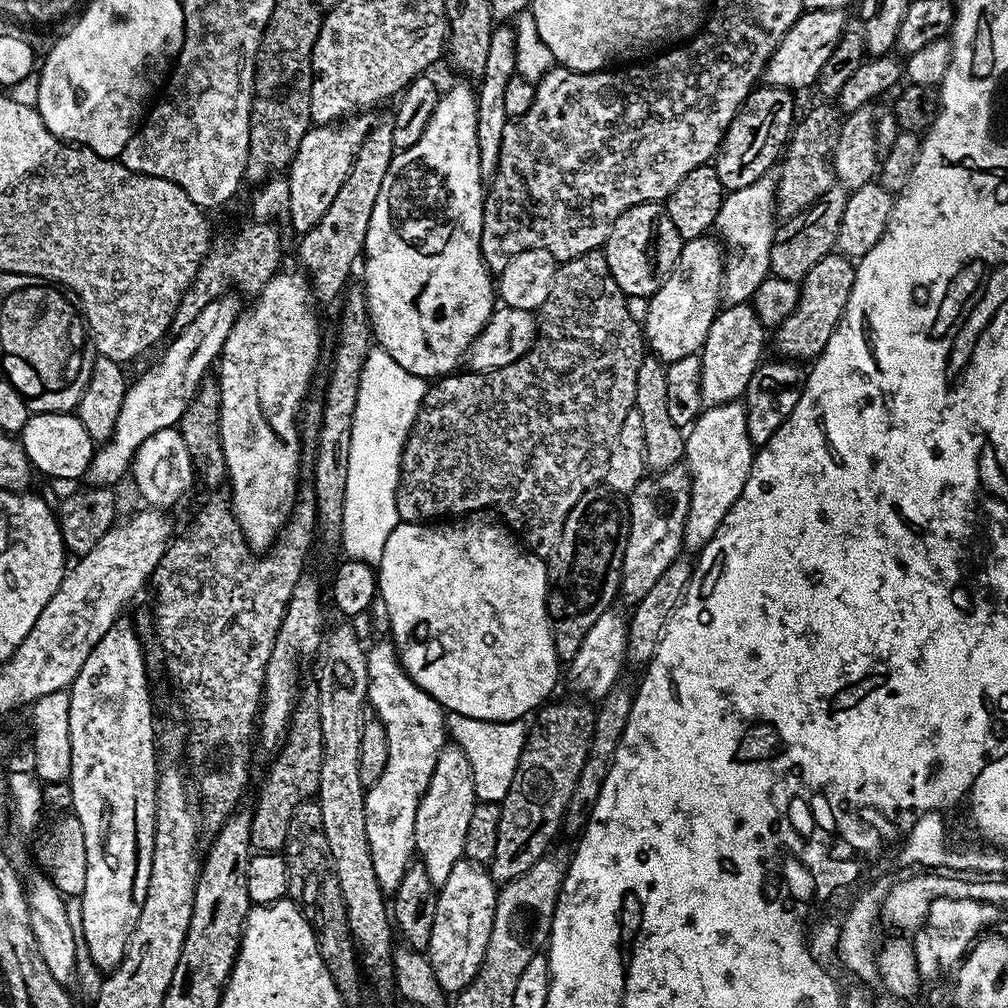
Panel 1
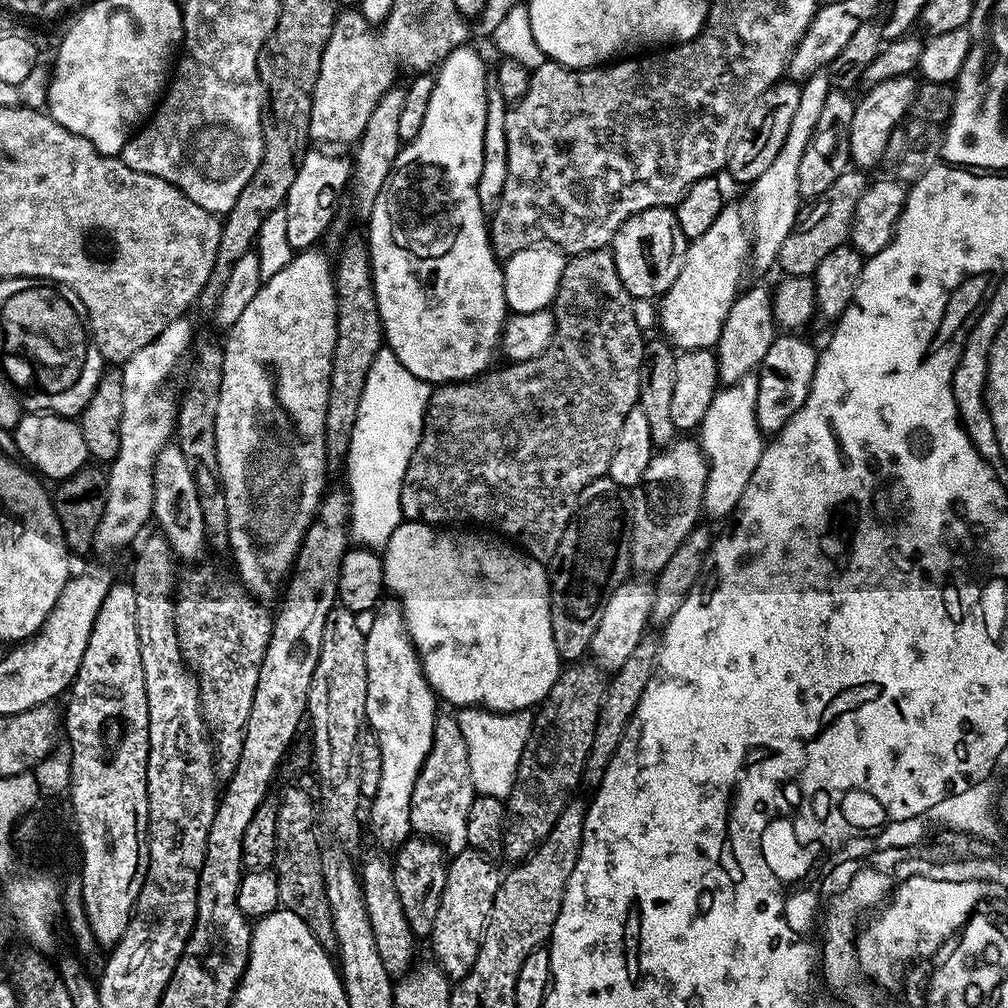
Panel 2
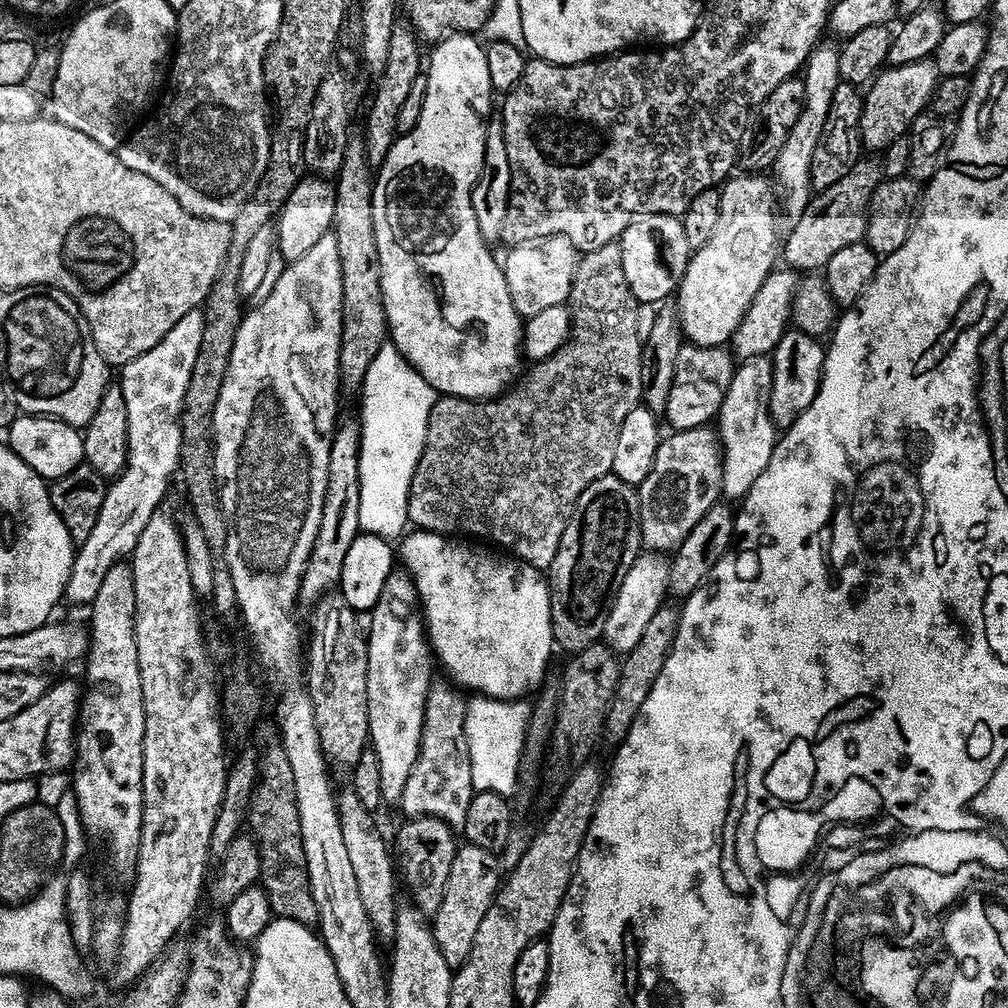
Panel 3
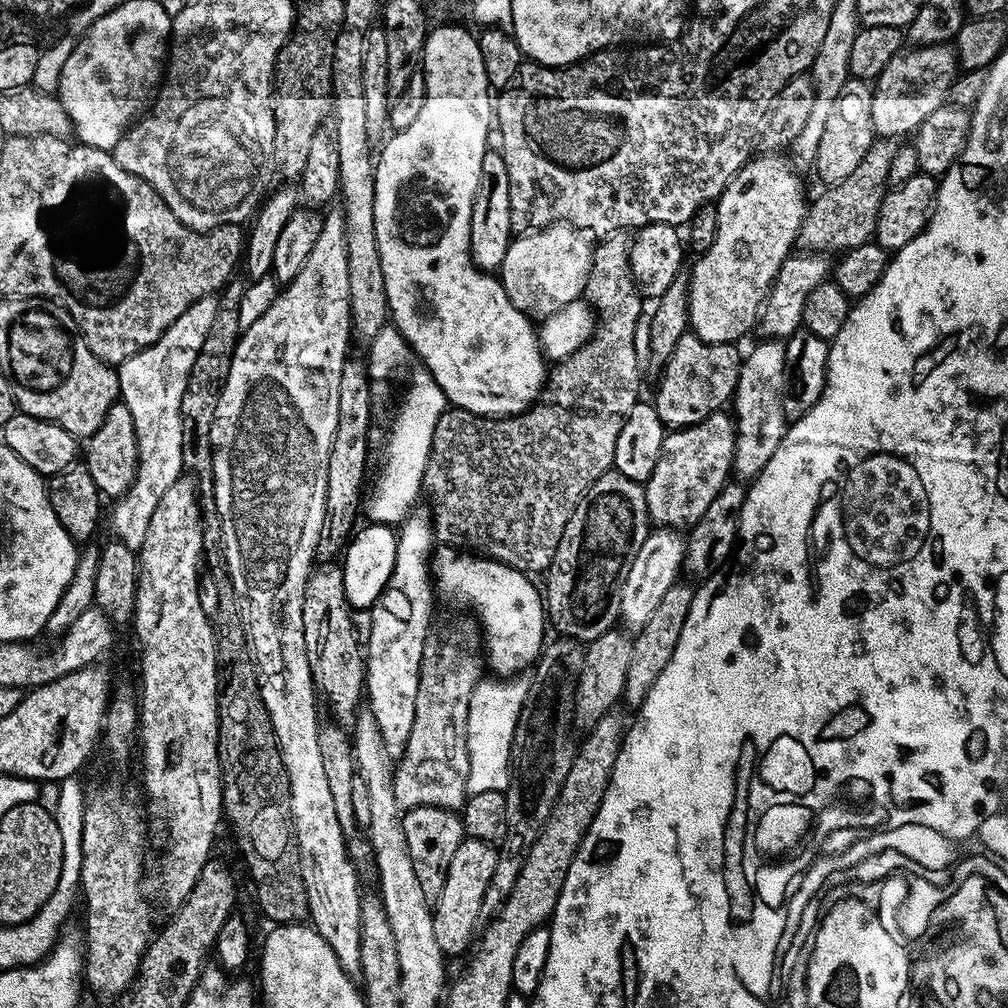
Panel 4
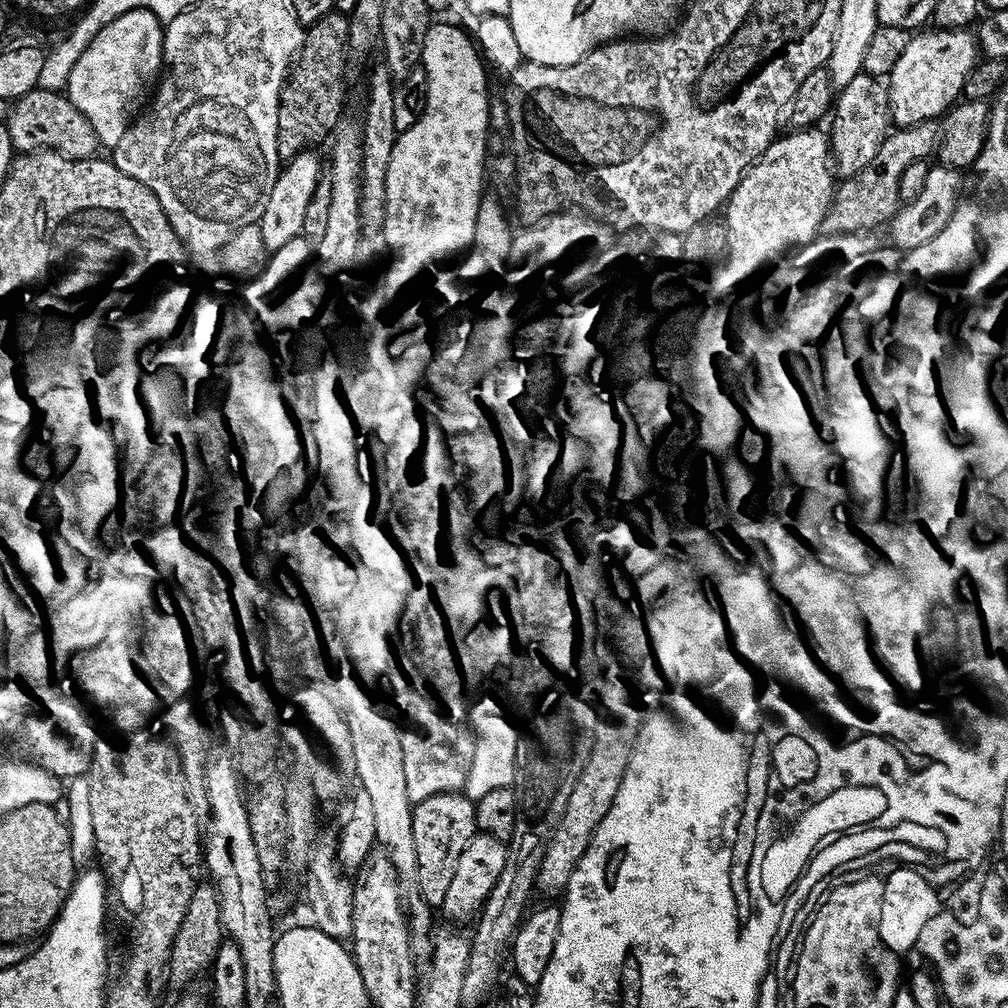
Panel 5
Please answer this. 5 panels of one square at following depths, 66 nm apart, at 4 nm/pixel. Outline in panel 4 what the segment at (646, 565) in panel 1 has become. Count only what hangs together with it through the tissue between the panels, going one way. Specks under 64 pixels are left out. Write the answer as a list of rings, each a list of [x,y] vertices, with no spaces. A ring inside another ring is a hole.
[[[724,410],[715,412],[702,418],[702,422],[688,428],[677,428],[665,435],[658,466],[654,466],[654,474],[650,474],[644,484],[648,519],[653,525],[687,529],[706,514],[710,502],[714,502],[729,483],[734,472],[736,421],[726,413]]]

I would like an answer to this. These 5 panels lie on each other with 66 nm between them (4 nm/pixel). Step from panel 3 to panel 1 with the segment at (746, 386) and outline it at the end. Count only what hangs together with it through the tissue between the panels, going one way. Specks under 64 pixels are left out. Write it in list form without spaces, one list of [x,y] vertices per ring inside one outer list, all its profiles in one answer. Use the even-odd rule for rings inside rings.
[[[733,402],[704,408],[700,417],[687,429],[684,437],[684,459],[683,463],[688,469],[688,477],[692,479],[690,486],[690,510],[684,523],[684,548],[699,550],[707,546],[710,538],[718,530],[722,518],[738,502],[742,494],[742,486],[746,486],[746,478],[752,469],[752,457],[754,455],[754,445],[746,430],[746,409],[743,403]]]

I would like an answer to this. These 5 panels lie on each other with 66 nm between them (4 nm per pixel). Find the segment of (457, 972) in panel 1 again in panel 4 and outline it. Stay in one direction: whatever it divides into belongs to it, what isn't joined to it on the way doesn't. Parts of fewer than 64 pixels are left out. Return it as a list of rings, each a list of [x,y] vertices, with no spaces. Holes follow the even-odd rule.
[[[465,838],[454,853],[450,870],[446,870],[446,886],[442,886],[442,895],[434,902],[432,910],[434,939],[445,957],[460,956],[473,947],[476,923],[482,920],[482,898],[486,898],[486,886],[490,886],[490,878],[494,878],[494,866],[498,866],[497,849],[481,840]]]

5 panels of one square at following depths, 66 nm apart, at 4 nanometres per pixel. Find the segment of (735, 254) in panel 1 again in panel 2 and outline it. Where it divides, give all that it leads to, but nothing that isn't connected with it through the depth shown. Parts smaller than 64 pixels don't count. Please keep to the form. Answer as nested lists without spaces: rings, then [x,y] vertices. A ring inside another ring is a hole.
[[[817,74],[808,77],[800,84],[798,110],[790,122],[790,130],[786,133],[786,142],[782,142],[782,150],[770,162],[770,167],[750,185],[752,191],[752,220],[750,216],[750,264],[758,271],[764,272],[778,261],[778,250],[782,250],[782,242],[786,242],[786,234],[795,226],[801,215],[802,197],[798,186],[798,166],[802,154],[813,141],[814,133],[820,125],[822,106],[826,106],[826,98],[830,91],[827,75]]]

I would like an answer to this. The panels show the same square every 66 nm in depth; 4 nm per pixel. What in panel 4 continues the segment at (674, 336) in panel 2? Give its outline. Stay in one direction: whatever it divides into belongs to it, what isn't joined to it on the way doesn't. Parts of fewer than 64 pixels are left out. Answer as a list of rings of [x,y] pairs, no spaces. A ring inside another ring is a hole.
[[[764,154],[768,156],[757,155],[755,158],[743,164],[738,170],[736,177],[731,180],[727,186],[724,187],[724,193],[721,194],[715,201],[716,213],[718,214],[718,234],[714,246],[710,246],[710,250],[699,253],[696,265],[690,268],[692,274],[692,281],[690,282],[690,314],[688,315],[688,322],[691,331],[695,332],[698,338],[702,338],[702,342],[707,344],[736,344],[740,339],[747,334],[748,331],[755,329],[758,324],[758,317],[761,308],[764,307],[768,299],[768,290],[771,288],[778,270],[782,266],[782,262],[793,251],[794,245],[797,243],[800,235],[800,227],[804,221],[804,215],[808,213],[808,205],[810,203],[809,197],[804,197],[804,184],[800,181],[800,176],[795,172],[797,169],[791,163],[787,164],[783,160],[783,155],[780,154]]]

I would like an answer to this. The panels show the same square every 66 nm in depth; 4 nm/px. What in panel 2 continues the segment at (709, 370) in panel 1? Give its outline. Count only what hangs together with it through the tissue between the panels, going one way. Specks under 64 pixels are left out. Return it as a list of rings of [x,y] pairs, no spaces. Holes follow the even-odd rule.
[[[766,287],[748,288],[736,297],[736,301],[730,306],[730,314],[726,314],[726,322],[722,322],[722,332],[715,346],[716,374],[721,385],[727,386],[738,382],[743,376],[755,373],[760,364],[766,358],[766,350],[770,350],[774,339],[774,321],[772,319],[772,293]]]

